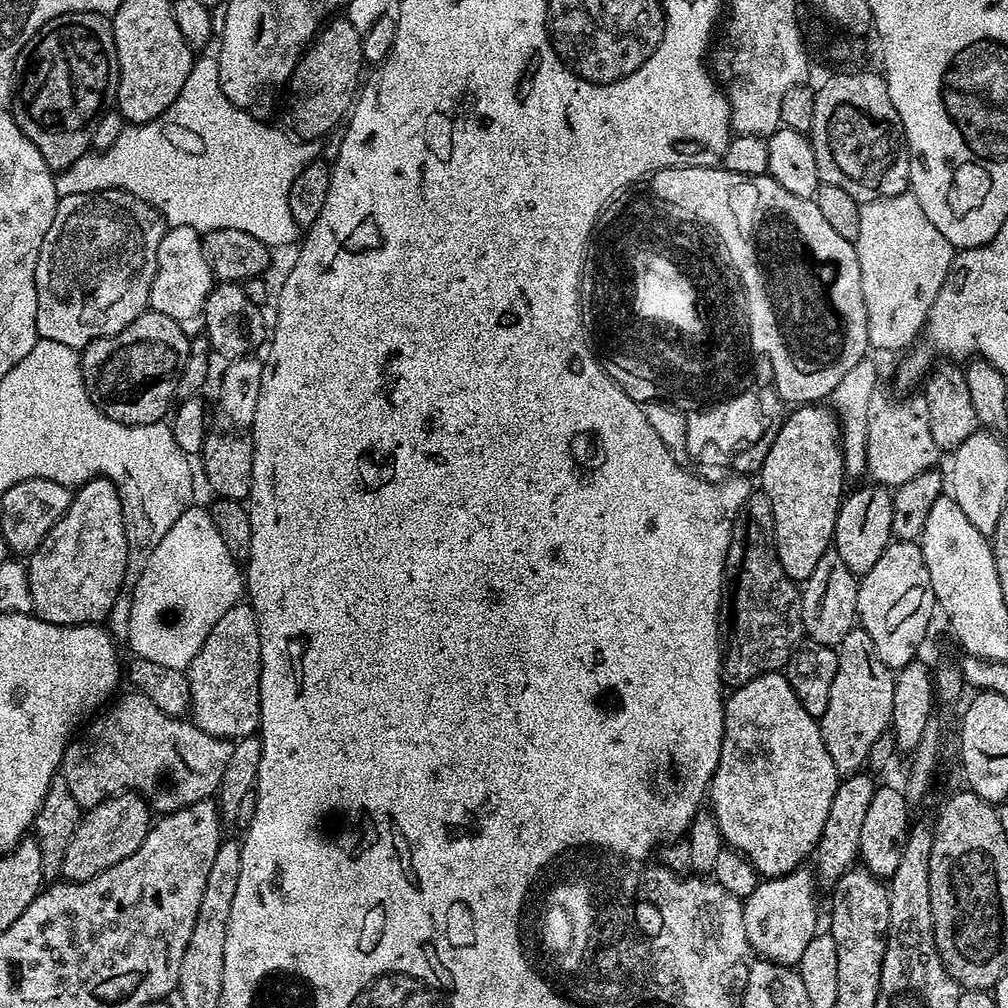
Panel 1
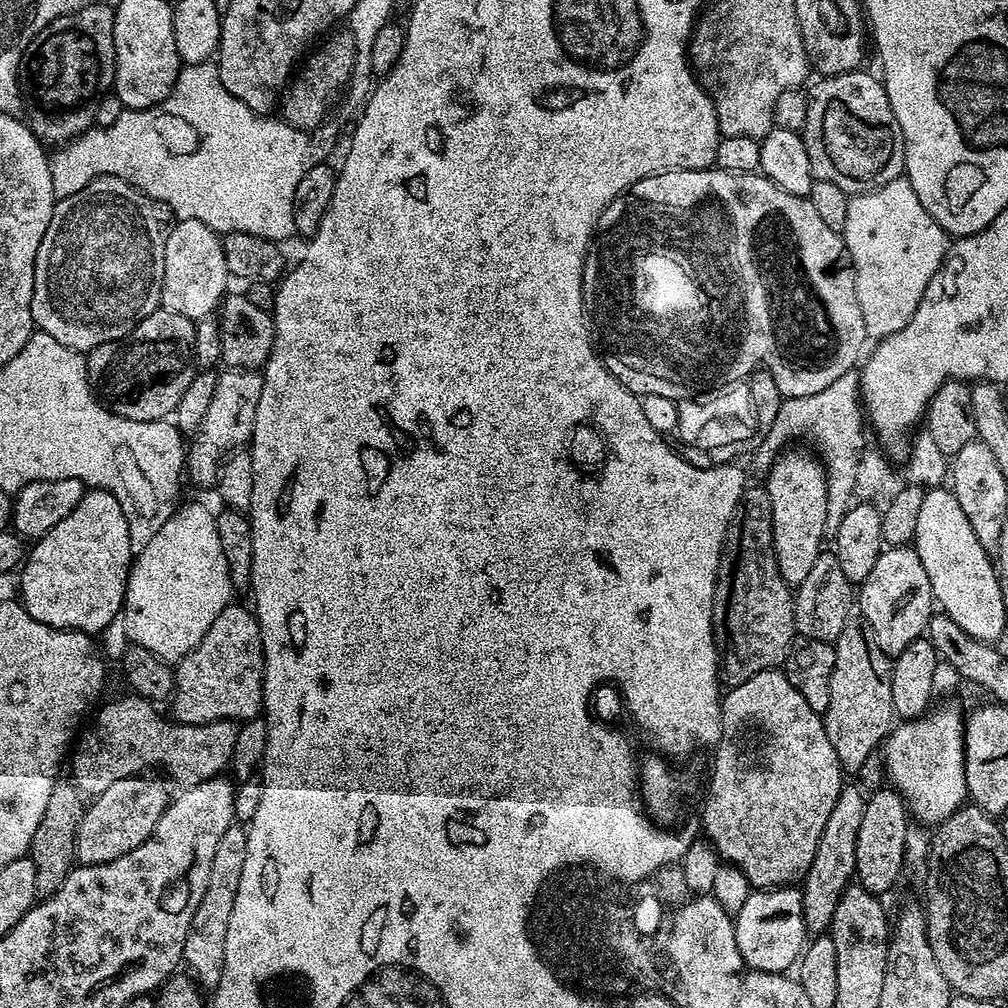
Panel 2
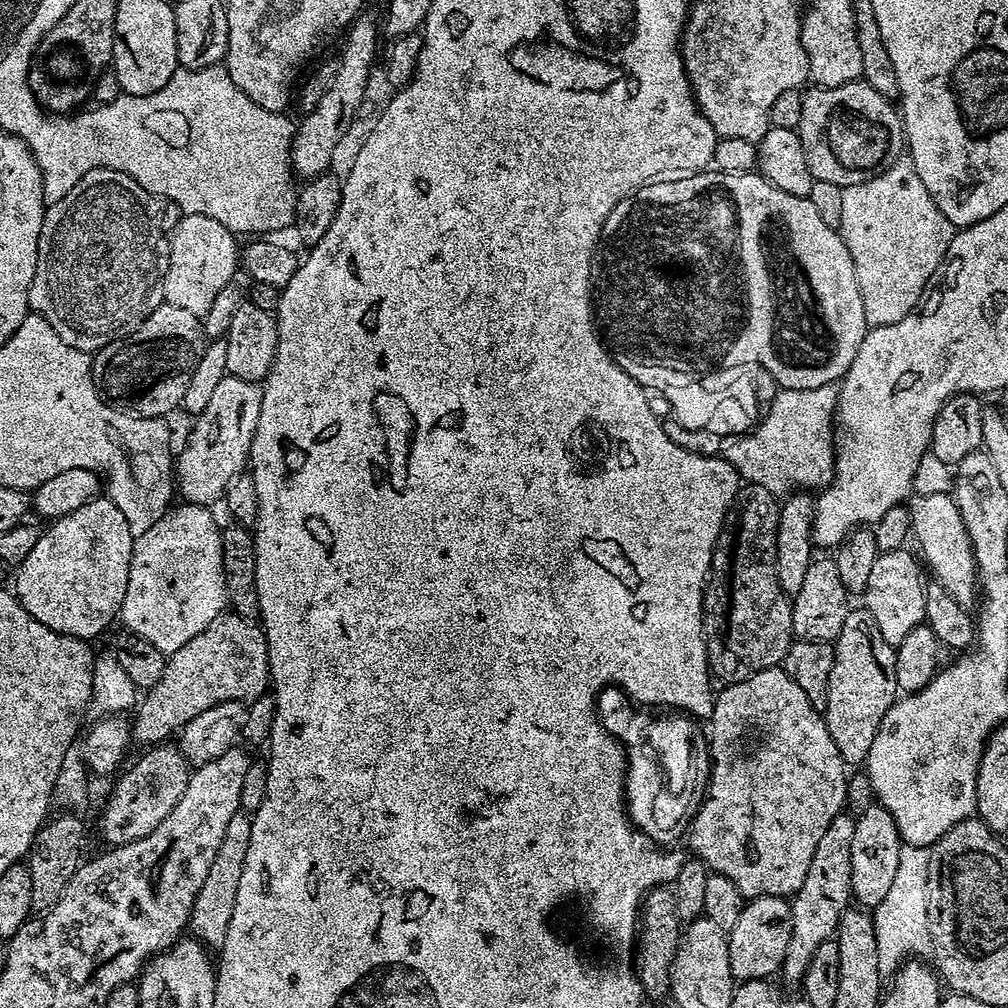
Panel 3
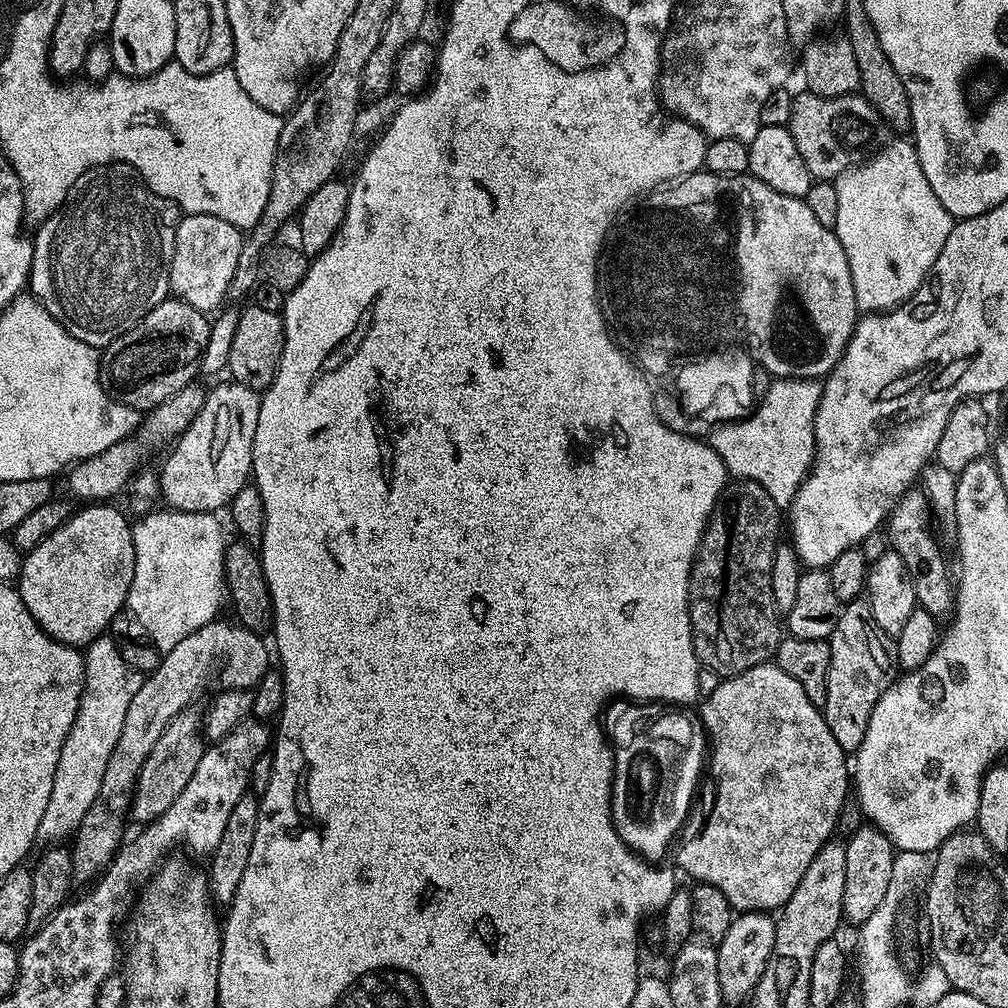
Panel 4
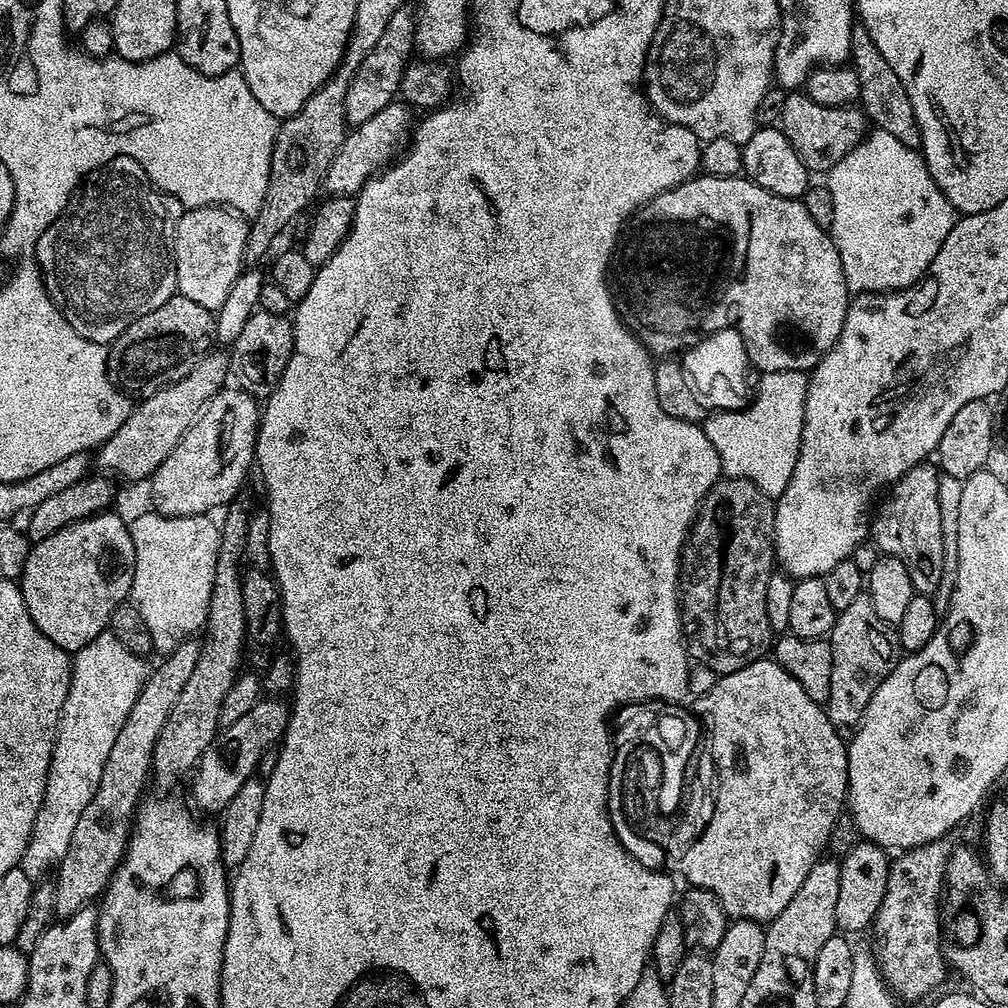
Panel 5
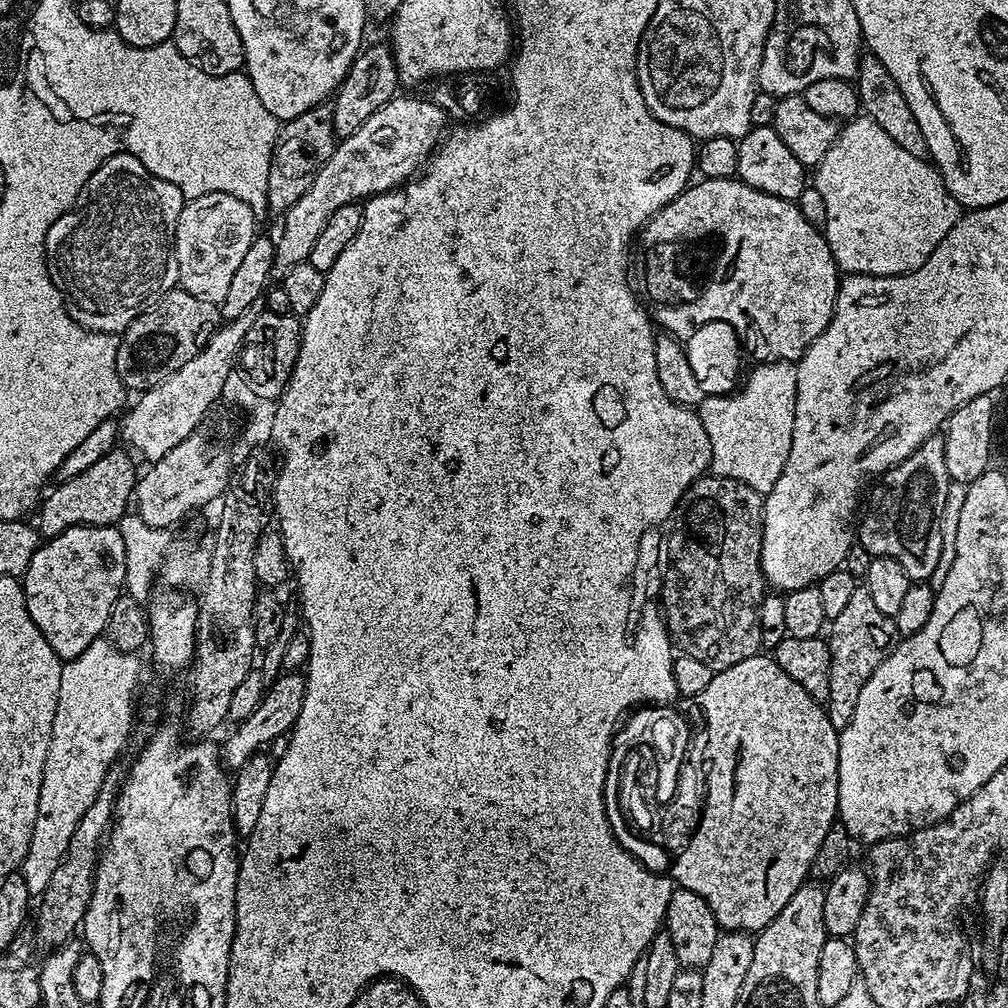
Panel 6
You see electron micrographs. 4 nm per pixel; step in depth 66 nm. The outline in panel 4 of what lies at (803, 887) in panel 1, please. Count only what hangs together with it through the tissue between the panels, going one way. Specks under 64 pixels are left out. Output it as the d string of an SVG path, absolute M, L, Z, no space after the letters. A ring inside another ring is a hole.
M741 912L733 915L730 930L718 942L718 978L725 1005L740 1004L751 997L772 957L776 938L776 920L767 912Z

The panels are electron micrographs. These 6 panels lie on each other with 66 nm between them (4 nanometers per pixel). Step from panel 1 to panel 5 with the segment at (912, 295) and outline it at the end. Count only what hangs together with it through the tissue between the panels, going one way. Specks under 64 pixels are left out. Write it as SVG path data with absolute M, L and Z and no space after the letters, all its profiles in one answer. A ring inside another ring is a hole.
M872 130L865 135L854 150L850 150L840 159L835 166L826 174L826 187L830 190L830 198L834 198L834 222L830 229L830 235L834 246L838 250L838 258L842 258L842 270L846 274L846 282L849 289L856 294L867 294L870 292L900 292L903 288L909 288L911 284L916 284L925 272L927 272L930 262L934 262L934 254L942 250L942 242L946 242L946 234L956 225L958 213L956 207L948 201L946 194L934 182L934 178L928 169L928 163L924 161L923 155L917 149L910 146L902 146L898 138L893 138L891 134L879 130Z

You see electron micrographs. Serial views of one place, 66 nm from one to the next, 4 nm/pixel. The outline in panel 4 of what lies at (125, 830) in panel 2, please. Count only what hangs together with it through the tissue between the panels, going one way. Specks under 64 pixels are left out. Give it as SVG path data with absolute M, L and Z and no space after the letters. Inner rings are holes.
M189 706L177 714L166 726L166 730L162 730L162 738L154 742L154 750L150 750L146 762L142 762L142 770L132 792L130 816L133 821L158 820L162 814L166 814L166 810L170 810L170 806L174 806L178 794L186 790L186 782L194 778L194 766L198 766L206 747L206 740L202 735L202 716L196 710Z

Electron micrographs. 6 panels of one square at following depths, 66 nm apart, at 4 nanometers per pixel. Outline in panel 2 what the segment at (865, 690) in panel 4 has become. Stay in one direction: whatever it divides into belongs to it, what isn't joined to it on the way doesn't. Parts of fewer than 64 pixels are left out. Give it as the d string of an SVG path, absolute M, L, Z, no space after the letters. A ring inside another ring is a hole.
M863 618L849 619L834 642L834 674L830 678L830 706L822 713L826 738L838 754L841 769L856 774L862 762L878 752L894 724L892 661L878 646L874 630Z

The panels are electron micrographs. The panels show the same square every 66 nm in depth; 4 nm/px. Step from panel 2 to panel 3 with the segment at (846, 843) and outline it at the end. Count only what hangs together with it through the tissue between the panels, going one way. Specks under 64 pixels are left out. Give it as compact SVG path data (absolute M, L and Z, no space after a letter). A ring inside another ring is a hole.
M843 811L834 818L834 822L830 822L830 826L826 826L822 838L818 838L810 870L806 870L806 882L802 882L795 896L791 897L790 946L786 946L786 958L779 970L779 975L784 976L788 984L799 985L803 981L806 966L810 966L810 958L814 958L814 950L818 950L822 942L835 937L842 914L850 907L853 899L850 842L854 842L855 825L856 817Z

